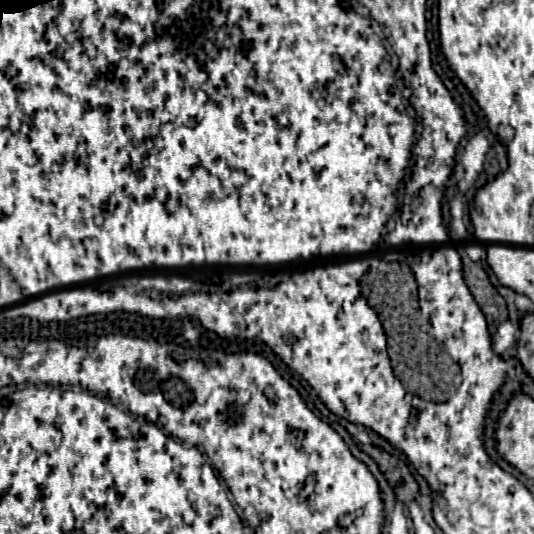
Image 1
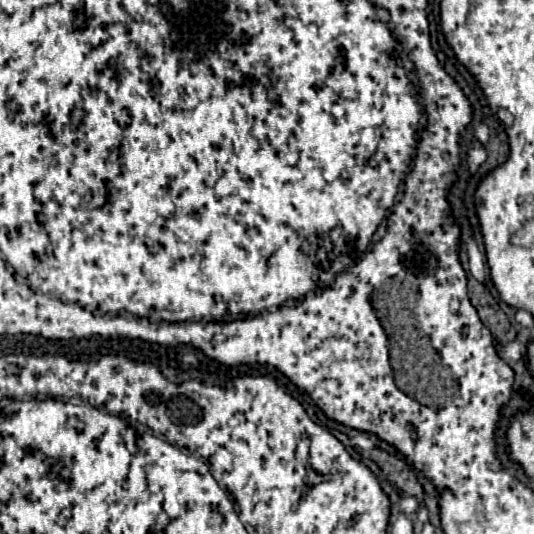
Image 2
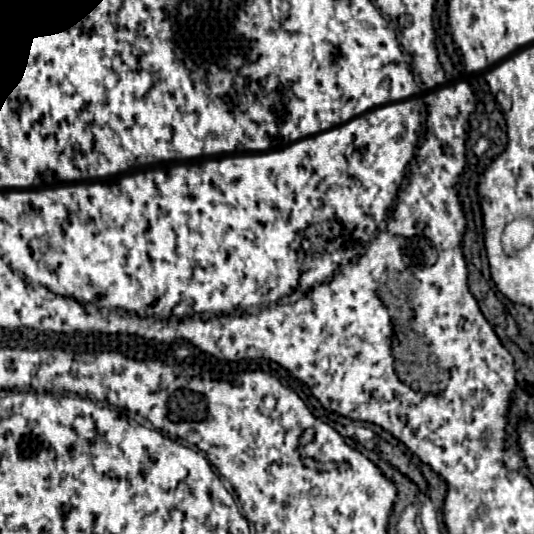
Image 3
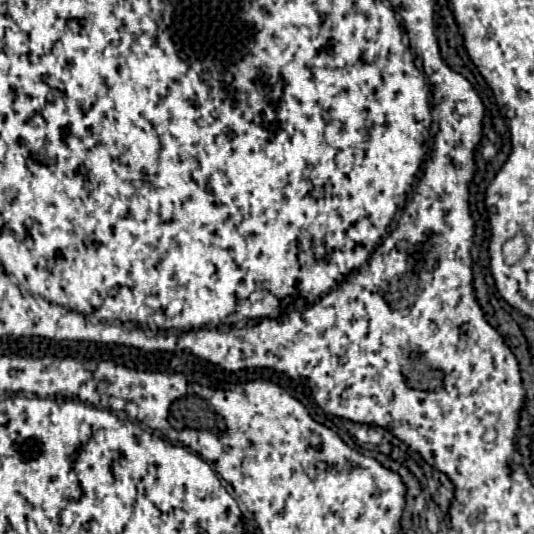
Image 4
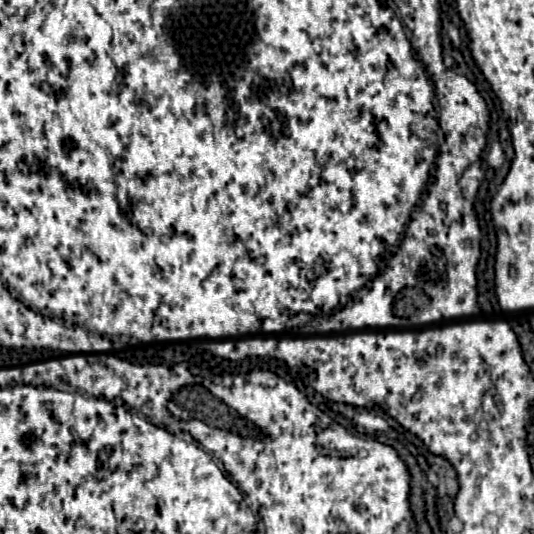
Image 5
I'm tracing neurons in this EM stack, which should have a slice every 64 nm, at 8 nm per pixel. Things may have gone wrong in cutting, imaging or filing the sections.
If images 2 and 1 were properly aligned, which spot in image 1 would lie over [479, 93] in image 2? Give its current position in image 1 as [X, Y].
[480, 104]

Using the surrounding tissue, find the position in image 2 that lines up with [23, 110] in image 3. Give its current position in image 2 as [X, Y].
[20, 101]

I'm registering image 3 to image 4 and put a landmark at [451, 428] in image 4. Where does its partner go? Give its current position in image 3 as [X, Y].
[450, 423]

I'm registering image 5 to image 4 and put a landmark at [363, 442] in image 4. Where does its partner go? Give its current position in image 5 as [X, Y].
[361, 430]

